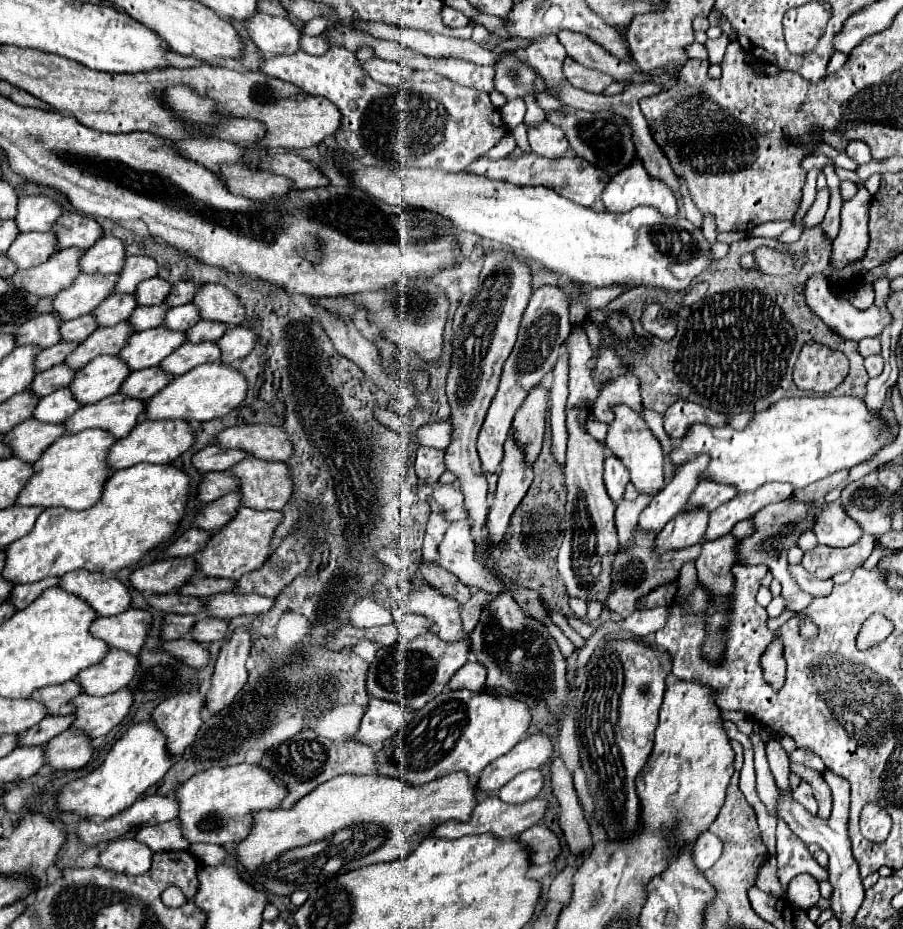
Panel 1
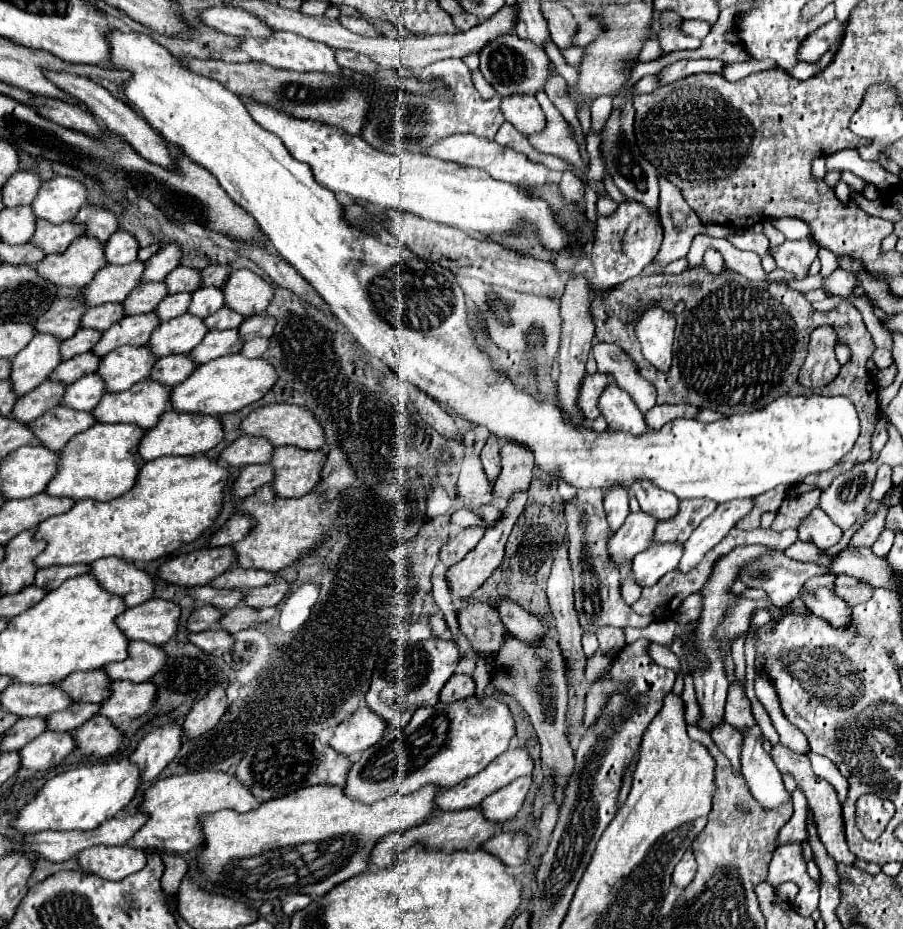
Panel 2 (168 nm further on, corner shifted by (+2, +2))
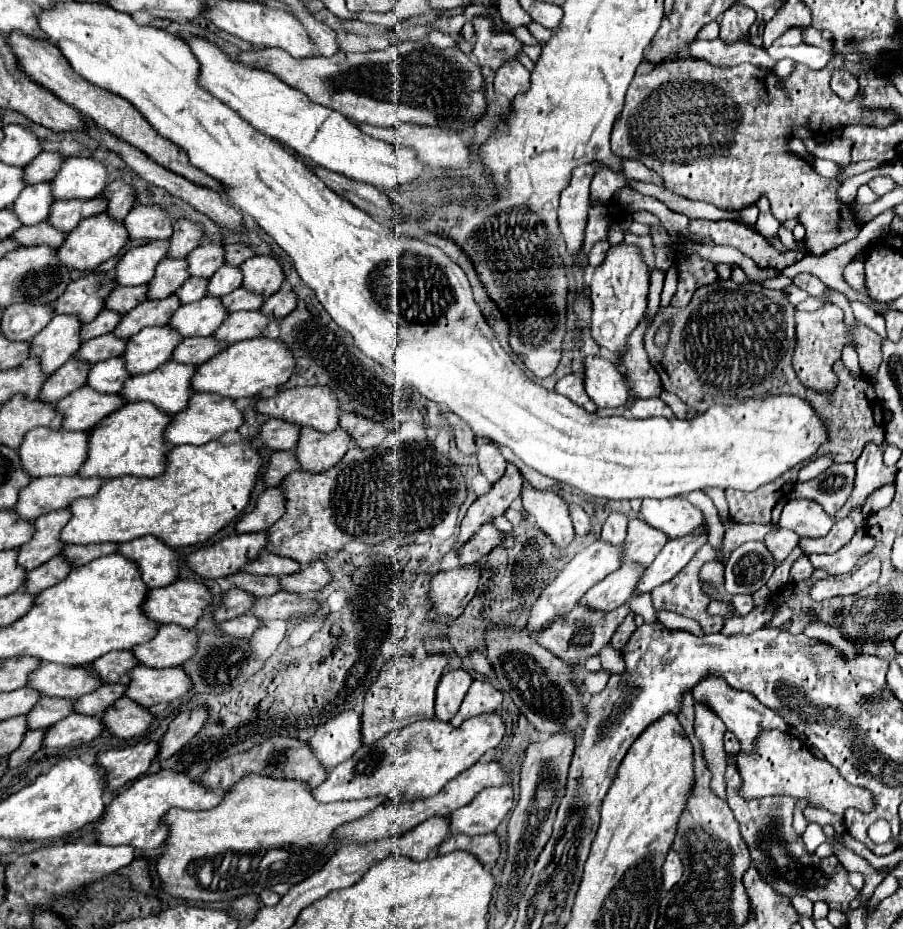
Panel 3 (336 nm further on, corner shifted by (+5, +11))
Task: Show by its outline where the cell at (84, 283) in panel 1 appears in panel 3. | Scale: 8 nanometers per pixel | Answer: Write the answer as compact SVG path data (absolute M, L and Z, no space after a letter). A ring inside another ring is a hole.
M152 240L144 246L130 248L116 266L116 282L120 286L148 284L154 278L158 262L168 254L168 240Z

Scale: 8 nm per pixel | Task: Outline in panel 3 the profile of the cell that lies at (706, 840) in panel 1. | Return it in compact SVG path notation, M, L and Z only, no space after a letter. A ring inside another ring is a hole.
M668 852L664 864L662 864L662 886L664 890L670 890L682 876L682 862L676 852Z

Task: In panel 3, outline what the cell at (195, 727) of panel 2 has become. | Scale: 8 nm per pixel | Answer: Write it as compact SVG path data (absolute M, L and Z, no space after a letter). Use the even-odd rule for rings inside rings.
M194 708L190 712L182 712L180 716L176 716L170 722L168 732L160 740L160 750L158 750L156 760L166 760L172 754L176 754L182 746L186 746L190 738L194 738L194 734L198 734L198 730L204 726L206 716L208 714L202 708Z

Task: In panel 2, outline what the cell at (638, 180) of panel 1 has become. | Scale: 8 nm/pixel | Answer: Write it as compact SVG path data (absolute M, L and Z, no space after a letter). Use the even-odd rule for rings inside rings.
M629 199L619 203L615 213L611 213L609 217L603 217L603 215L597 217L597 233L595 233L595 245L593 245L595 275L591 277L591 283L595 289L607 291L617 283L623 283L635 275L641 275L645 267L653 261L663 241L661 221L653 219L653 215L659 215L659 213L649 211L643 203L637 203L635 199Z

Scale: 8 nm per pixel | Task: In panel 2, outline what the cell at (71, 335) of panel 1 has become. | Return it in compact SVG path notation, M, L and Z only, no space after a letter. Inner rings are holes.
M105 303L99 307L89 307L85 315L81 317L81 327L95 329L95 331L107 331L119 319L123 319L123 307L119 303Z

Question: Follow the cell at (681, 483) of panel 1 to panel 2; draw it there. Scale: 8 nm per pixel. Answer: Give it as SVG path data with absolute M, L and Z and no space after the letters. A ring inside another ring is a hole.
M643 511L629 513L621 531L617 531L609 541L609 555L613 561L633 559L637 553L645 551L653 543L653 527L657 519L653 515L645 515Z

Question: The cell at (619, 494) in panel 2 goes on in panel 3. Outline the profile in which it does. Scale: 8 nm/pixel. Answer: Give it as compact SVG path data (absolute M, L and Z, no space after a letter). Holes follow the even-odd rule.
M612 512L602 528L602 540L610 542L612 546L620 546L626 540L626 528L628 528L626 516L620 512Z

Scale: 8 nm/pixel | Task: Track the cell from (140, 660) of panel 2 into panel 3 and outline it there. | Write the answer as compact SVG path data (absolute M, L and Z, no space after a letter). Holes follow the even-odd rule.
M162 624L158 634L140 646L134 646L132 652L144 666L154 668L168 668L180 666L194 656L198 648L198 634L182 628L178 624Z

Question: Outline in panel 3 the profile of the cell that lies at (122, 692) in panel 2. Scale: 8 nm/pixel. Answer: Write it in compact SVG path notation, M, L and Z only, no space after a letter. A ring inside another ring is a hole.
M136 666L130 672L130 686L126 696L142 706L154 706L160 702L170 702L184 696L190 690L190 680L184 668L150 668Z

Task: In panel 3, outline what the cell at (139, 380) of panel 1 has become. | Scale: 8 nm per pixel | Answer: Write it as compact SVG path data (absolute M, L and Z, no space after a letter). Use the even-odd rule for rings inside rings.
M214 336L184 338L182 344L174 350L174 358L172 360L200 366L200 364L208 362L210 358L214 358L216 354L220 354L224 348L226 348L226 342L220 342Z

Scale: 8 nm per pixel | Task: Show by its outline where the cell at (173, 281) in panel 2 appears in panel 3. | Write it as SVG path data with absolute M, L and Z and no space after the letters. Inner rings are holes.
M204 242L196 250L192 250L188 256L188 268L192 276L204 276L210 278L226 260L224 246L220 242Z

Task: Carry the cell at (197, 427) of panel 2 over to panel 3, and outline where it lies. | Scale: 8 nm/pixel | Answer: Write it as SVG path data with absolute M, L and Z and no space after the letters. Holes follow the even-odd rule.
M196 392L190 398L190 406L174 416L174 422L166 428L166 440L174 446L178 444L208 444L210 440L218 440L224 432L238 430L244 424L244 412L238 410L236 402L232 398L224 398L220 394L210 392Z

